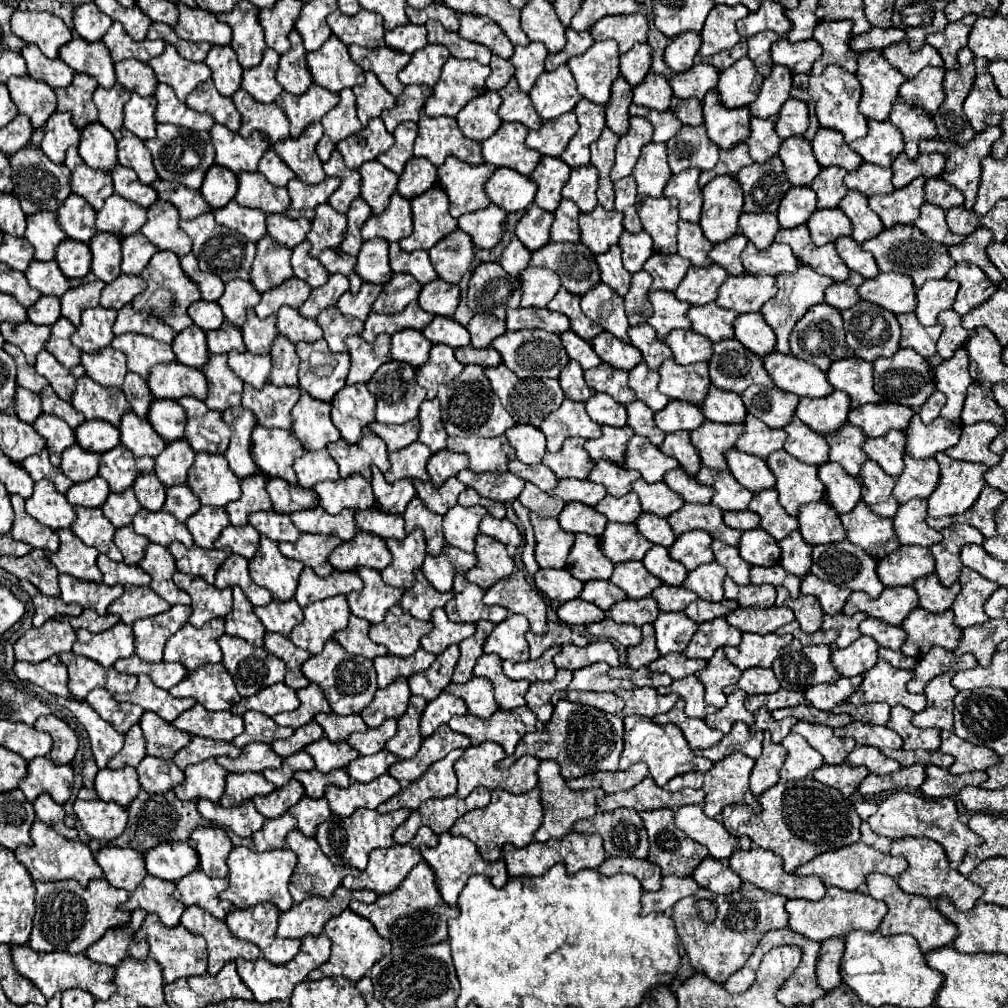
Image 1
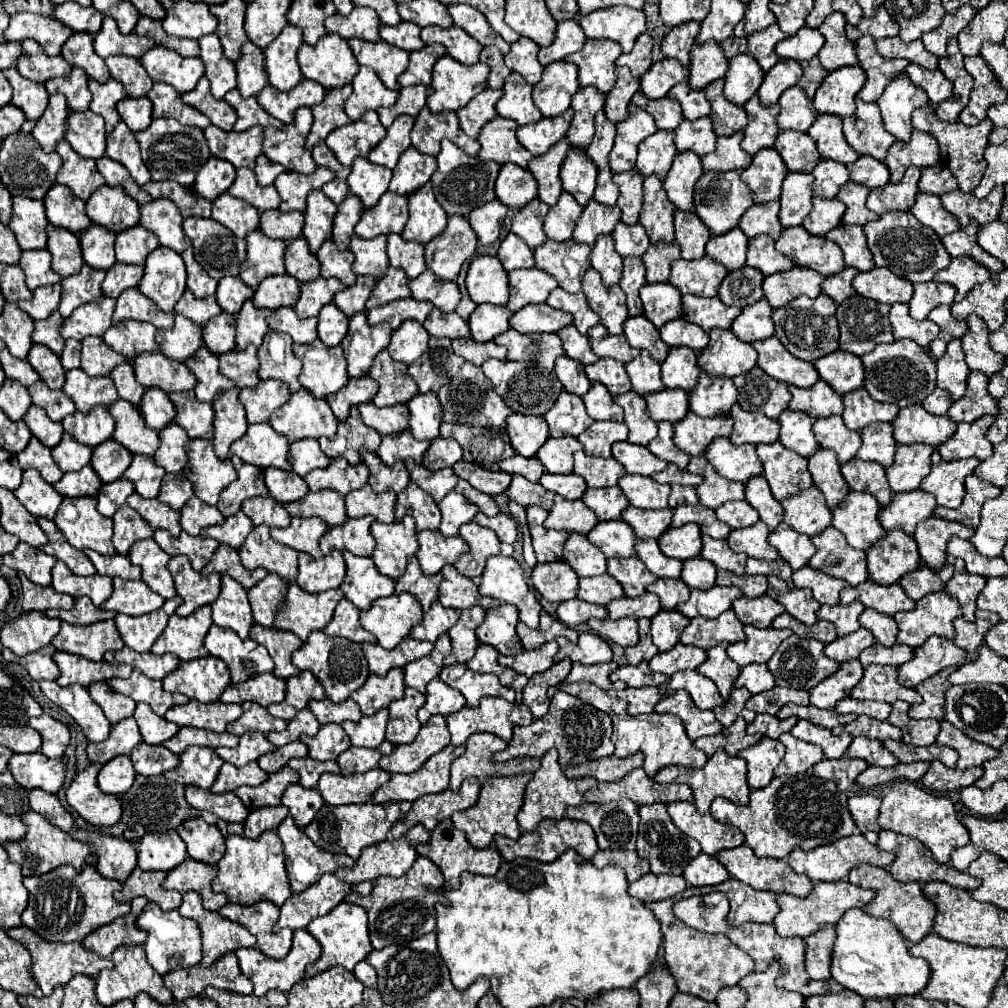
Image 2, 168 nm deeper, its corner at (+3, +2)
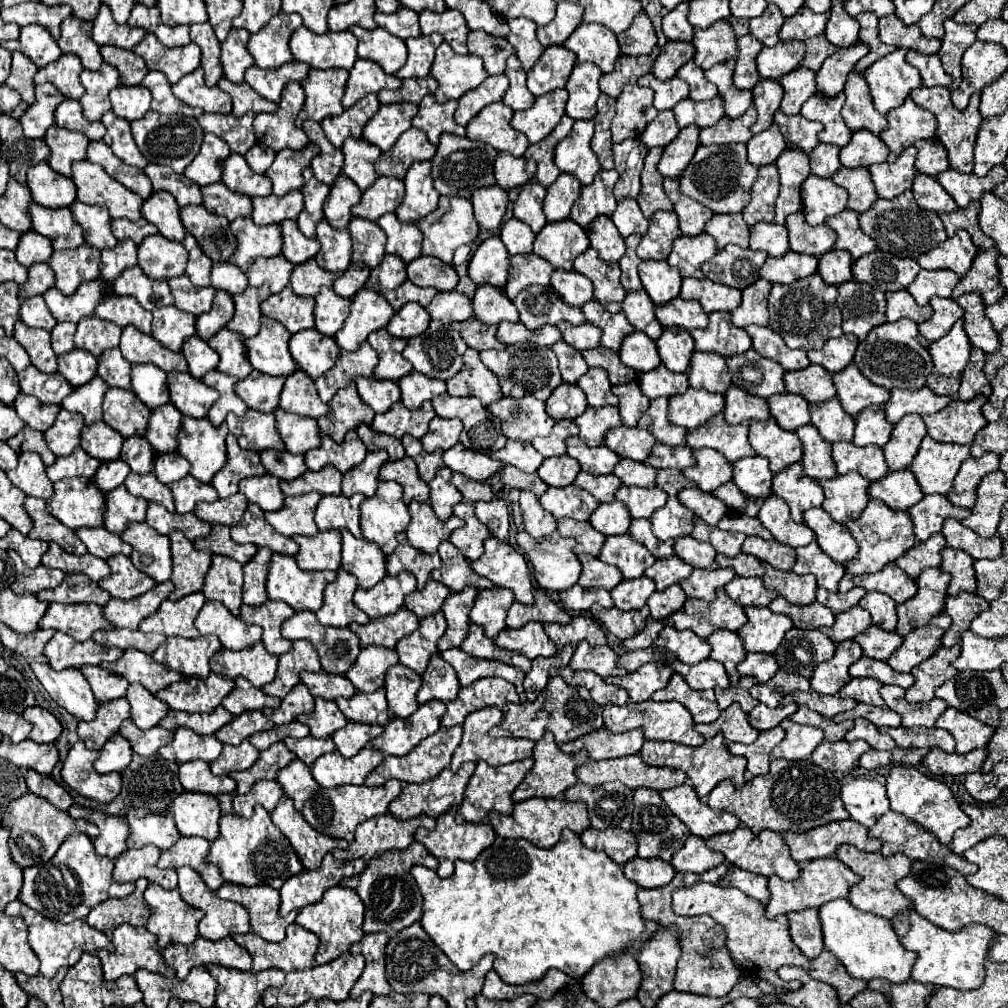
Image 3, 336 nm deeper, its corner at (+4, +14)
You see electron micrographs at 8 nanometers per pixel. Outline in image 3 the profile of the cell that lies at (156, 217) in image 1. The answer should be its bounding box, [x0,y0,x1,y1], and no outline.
[141,192,187,242]

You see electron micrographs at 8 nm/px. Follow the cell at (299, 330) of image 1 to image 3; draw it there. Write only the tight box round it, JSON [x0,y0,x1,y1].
[261,286,315,334]

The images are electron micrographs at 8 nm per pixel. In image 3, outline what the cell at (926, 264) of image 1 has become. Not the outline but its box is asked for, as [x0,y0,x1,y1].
[859,190,947,258]

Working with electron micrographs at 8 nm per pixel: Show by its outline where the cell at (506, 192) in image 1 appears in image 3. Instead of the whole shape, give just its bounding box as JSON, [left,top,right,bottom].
[495,152,535,190]

